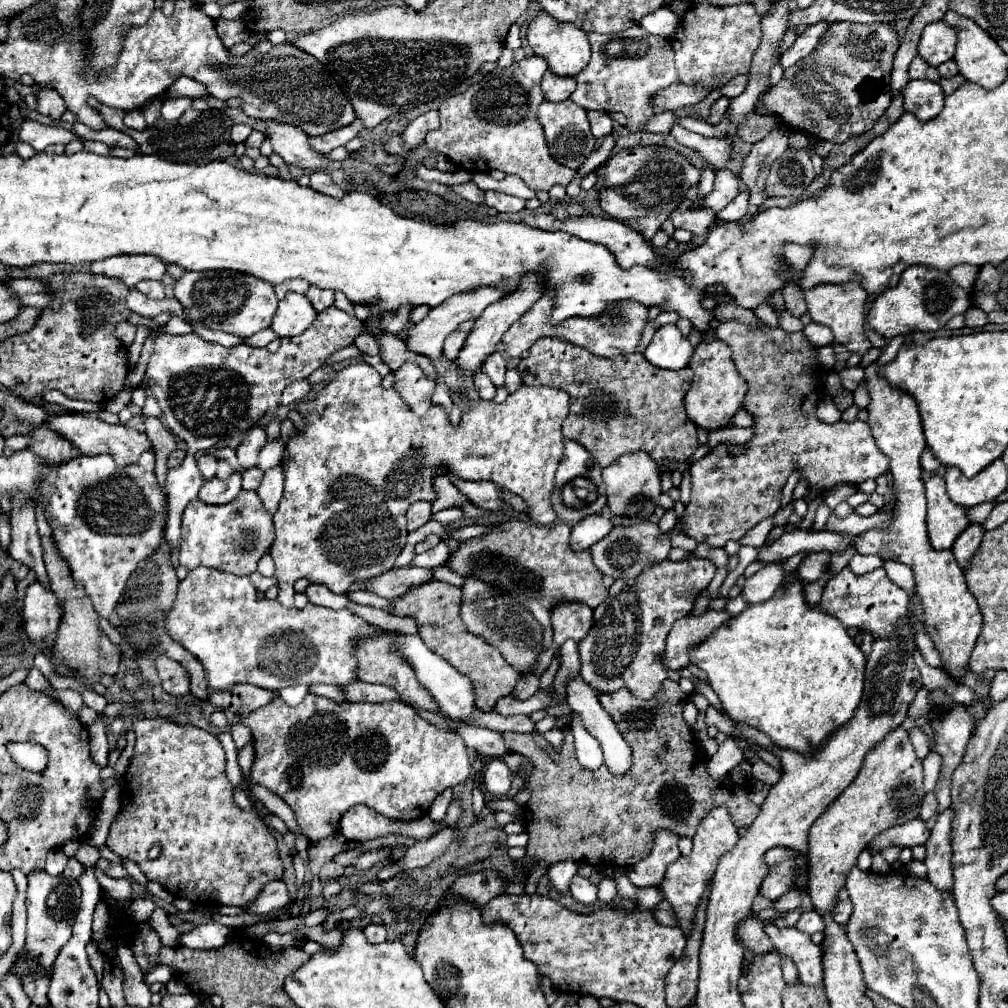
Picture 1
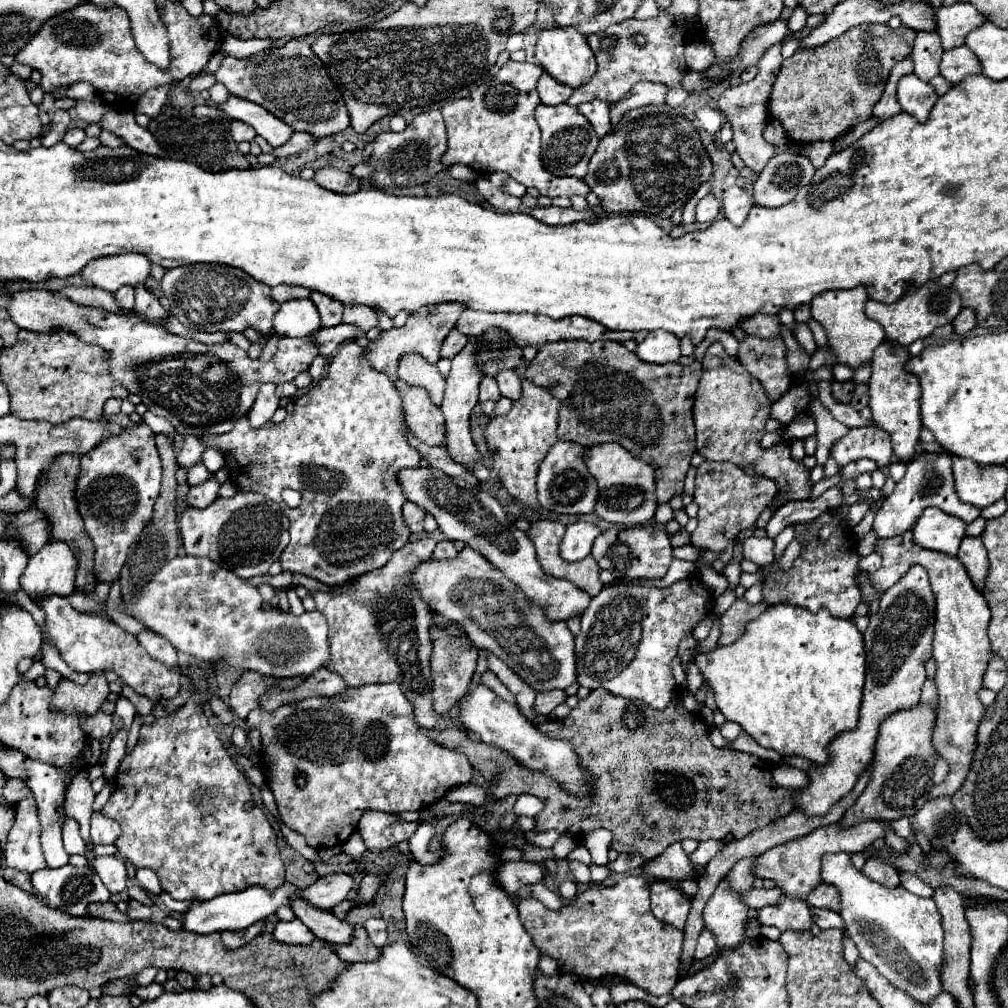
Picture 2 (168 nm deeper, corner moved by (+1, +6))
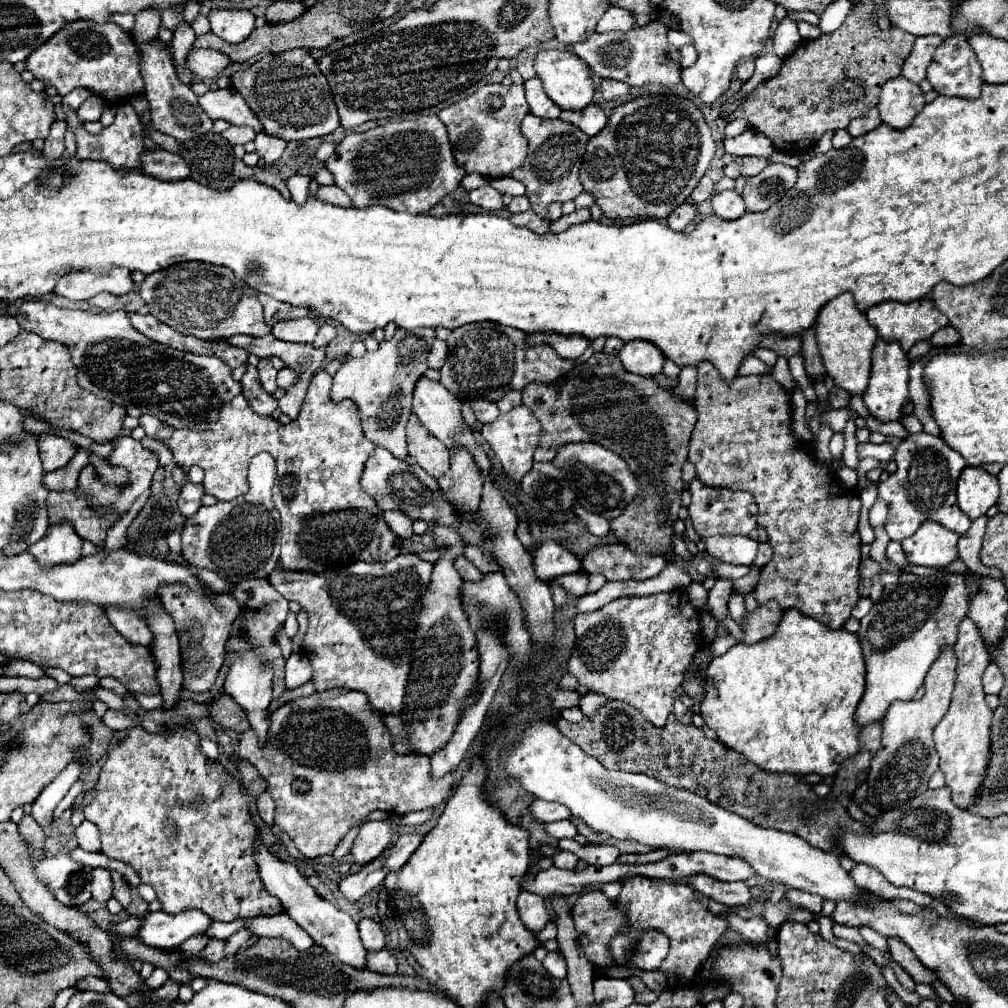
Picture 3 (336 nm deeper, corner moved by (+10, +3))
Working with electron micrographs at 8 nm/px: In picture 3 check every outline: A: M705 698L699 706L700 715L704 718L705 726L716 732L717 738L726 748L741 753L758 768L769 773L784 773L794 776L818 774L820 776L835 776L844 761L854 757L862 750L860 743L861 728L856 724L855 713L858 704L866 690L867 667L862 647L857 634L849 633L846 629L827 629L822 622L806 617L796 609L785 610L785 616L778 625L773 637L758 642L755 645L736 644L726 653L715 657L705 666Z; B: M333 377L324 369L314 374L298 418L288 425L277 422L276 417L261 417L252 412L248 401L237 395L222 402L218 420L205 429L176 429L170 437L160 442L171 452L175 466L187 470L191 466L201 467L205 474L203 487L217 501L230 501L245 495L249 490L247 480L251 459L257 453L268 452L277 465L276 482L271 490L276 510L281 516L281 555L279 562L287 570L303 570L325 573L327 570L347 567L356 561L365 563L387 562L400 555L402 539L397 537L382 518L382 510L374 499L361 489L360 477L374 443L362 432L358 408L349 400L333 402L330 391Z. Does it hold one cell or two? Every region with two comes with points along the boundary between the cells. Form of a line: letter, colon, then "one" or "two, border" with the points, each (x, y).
A: one
B: one

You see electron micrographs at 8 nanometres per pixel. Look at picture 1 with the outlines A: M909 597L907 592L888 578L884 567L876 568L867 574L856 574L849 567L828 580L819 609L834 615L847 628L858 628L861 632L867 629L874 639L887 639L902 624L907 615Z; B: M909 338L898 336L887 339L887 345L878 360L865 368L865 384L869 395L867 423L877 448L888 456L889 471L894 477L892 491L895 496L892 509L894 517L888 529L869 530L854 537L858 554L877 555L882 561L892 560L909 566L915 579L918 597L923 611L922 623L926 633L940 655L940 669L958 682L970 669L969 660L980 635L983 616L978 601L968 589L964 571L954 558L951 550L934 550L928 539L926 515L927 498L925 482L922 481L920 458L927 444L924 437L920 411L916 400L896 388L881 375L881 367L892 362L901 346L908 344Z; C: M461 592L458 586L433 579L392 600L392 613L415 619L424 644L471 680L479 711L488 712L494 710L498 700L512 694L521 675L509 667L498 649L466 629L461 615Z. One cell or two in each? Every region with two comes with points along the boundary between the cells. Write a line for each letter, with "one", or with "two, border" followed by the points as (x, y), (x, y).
A: one
B: one
C: one

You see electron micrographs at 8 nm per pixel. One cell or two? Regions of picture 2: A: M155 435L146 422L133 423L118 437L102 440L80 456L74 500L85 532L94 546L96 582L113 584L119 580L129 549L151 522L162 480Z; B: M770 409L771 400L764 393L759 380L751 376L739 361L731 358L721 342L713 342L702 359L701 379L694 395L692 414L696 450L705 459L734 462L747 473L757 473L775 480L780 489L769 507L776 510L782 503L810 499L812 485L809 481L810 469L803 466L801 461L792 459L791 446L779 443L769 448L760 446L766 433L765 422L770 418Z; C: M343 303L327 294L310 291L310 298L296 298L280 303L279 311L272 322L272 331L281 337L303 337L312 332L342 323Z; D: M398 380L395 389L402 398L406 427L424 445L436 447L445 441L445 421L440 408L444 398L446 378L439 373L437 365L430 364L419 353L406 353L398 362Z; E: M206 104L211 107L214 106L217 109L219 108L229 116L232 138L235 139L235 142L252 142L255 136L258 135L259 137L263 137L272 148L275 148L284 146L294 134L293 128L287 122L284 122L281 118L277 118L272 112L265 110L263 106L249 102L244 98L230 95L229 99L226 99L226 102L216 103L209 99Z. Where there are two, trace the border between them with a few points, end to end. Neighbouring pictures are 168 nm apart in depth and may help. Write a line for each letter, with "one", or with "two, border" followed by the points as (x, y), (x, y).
A: one
B: one
C: two, border (309, 299), (318, 312), (322, 326)
D: two, border (398, 379), (402, 378), (414, 385), (420, 385), (429, 395), (430, 399), (439, 406)
E: two, border (230, 119), (238, 119), (247, 123), (254, 129), (256, 134)

